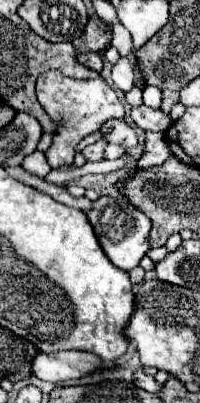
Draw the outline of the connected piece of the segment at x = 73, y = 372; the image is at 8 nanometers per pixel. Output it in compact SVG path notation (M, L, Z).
M58 351L58 353L38 353L32 361L32 375L42 381L60 383L66 379L80 379L96 371L100 359L86 351Z

